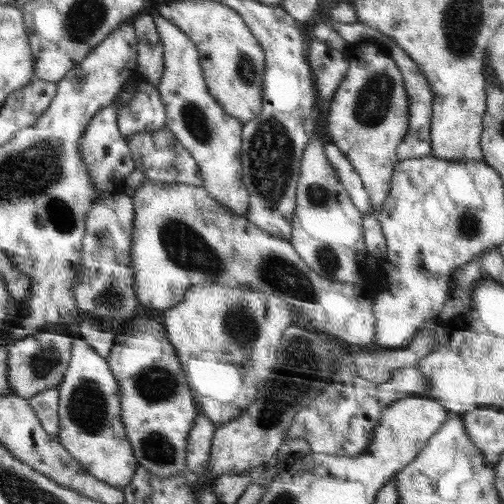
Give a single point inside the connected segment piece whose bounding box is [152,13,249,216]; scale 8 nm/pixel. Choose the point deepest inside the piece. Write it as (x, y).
(213, 137)

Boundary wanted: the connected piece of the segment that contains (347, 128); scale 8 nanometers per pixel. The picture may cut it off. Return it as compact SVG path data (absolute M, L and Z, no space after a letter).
M366 41L343 50L349 64L346 76L334 98L326 117L326 127L334 143L356 169L370 197L375 212L390 191L392 173L398 164L398 144L408 132L408 96L396 61L381 50L378 42Z

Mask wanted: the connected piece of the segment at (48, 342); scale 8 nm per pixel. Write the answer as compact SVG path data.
M48 326L38 334L18 338L8 347L8 385L12 394L29 400L35 394L56 388L69 368L73 339L62 326Z

